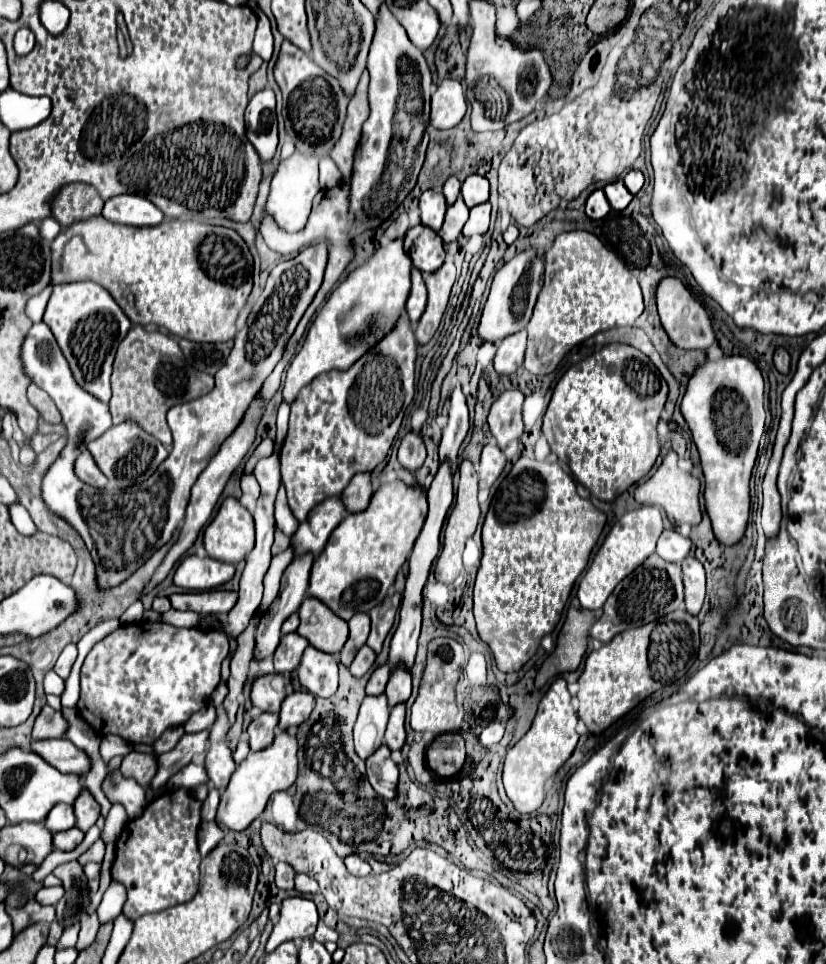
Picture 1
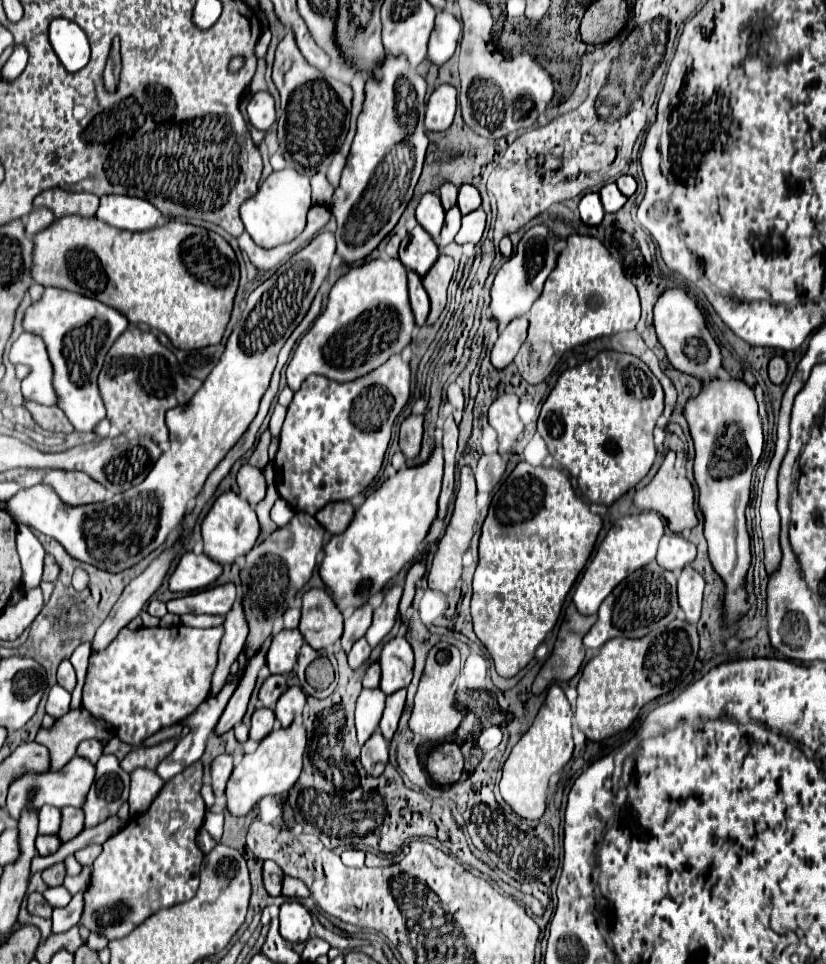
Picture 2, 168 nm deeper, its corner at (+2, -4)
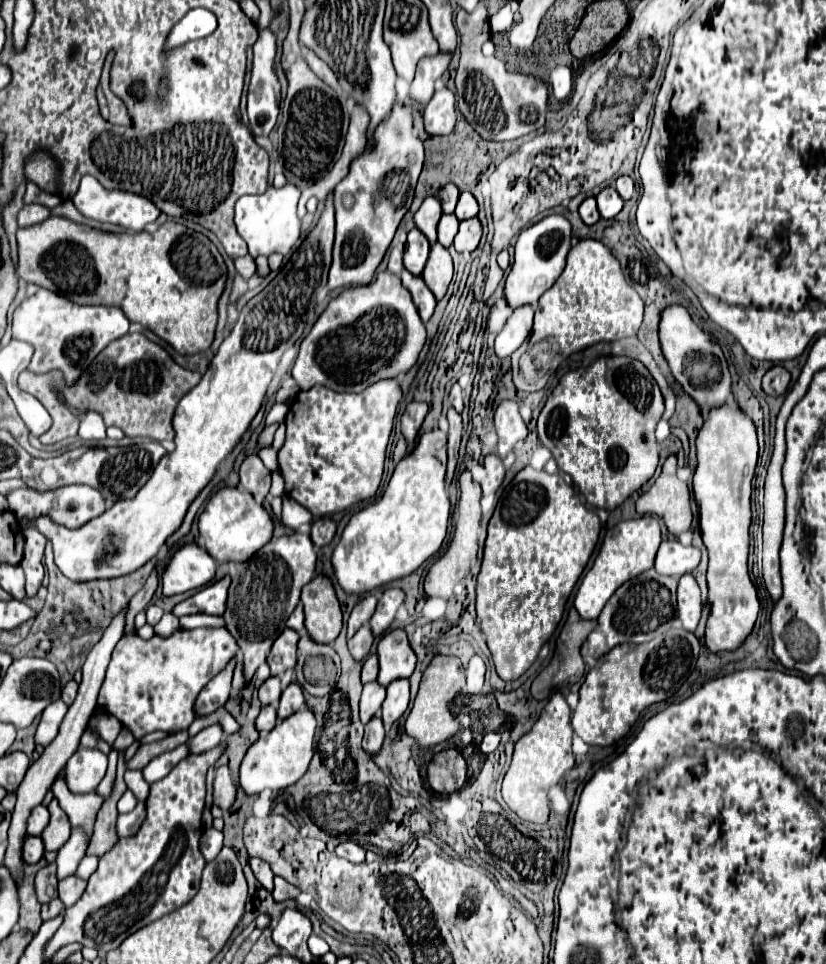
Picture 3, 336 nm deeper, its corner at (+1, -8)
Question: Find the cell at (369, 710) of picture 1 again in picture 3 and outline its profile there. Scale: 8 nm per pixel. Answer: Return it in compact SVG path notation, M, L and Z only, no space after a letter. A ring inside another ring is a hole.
M366 684L362 698L360 698L360 720L362 724L368 724L378 710L382 708L382 702L386 698L386 688L382 688L380 684Z

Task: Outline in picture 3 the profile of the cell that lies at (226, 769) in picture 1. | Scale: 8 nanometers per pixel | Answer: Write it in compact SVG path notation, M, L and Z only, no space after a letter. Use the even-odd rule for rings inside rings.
M220 766L216 770L216 778L214 778L214 804L220 806L222 810L228 810L234 802L234 796L236 796L236 786L232 782L230 768Z

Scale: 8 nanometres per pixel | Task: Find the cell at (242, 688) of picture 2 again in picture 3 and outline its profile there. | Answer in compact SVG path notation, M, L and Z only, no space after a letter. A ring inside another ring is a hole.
M214 724L210 728L204 728L202 732L198 732L194 738L188 740L190 744L190 754L202 754L206 750L212 750L216 748L220 742L222 742L222 736L224 736L224 730L220 724Z

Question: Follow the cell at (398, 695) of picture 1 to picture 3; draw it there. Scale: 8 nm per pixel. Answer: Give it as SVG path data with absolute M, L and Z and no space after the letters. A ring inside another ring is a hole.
M390 630L378 642L380 674L378 684L388 686L394 680L410 678L416 666L416 654L404 630Z

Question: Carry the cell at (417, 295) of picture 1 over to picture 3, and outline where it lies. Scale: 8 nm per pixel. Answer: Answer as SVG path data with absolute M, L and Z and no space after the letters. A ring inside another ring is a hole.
M408 270L402 272L402 284L410 290L412 300L416 304L416 308L418 308L418 314L420 314L422 322L428 322L432 312L434 312L434 306L436 306L434 294L426 288L426 284L424 284L424 280L420 276L414 276Z

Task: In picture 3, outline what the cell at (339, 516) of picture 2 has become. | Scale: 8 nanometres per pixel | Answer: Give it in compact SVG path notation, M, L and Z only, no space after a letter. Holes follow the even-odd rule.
M318 518L312 522L310 538L314 540L314 546L320 548L324 544L330 544L334 534L336 534L336 522L332 518Z

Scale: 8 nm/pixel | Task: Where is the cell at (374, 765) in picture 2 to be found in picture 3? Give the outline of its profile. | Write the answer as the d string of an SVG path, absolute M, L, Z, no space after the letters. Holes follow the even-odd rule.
M374 716L374 720L370 720L370 724L366 726L362 748L370 756L376 756L382 750L382 742L384 742L384 726L382 726L382 720L378 720L378 716Z

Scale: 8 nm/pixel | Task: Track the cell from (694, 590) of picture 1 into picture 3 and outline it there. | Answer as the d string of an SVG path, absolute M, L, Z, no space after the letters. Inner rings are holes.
M684 574L678 584L678 618L682 620L684 628L694 632L702 614L702 600L700 588L692 574Z

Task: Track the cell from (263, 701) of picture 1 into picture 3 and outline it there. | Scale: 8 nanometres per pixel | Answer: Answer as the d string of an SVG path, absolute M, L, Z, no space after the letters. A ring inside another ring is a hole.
M272 676L268 678L262 686L260 686L260 692L258 692L258 698L260 702L266 706L266 704L272 704L276 706L278 700L280 700L280 694L282 694L282 684L280 684L280 678Z

